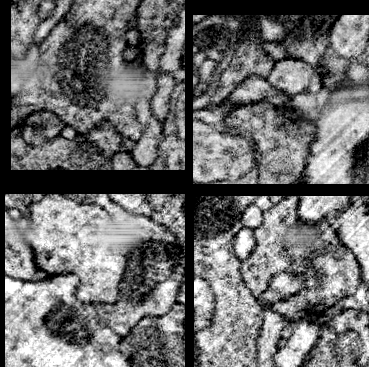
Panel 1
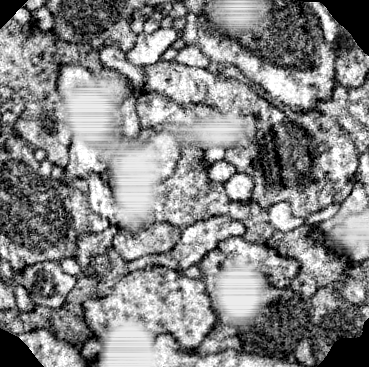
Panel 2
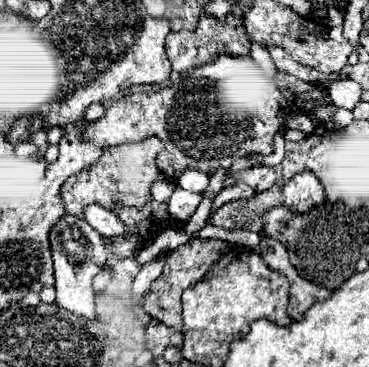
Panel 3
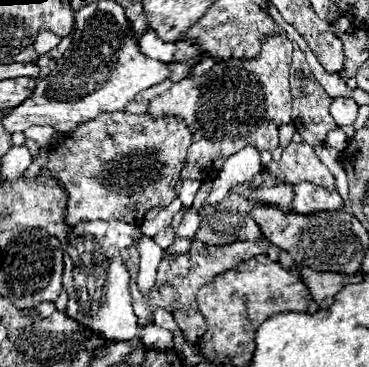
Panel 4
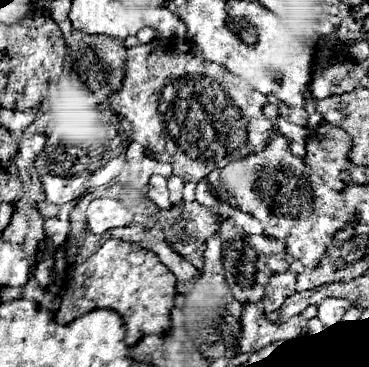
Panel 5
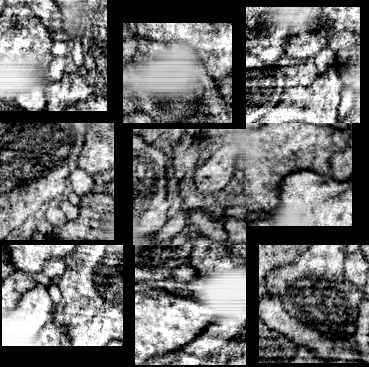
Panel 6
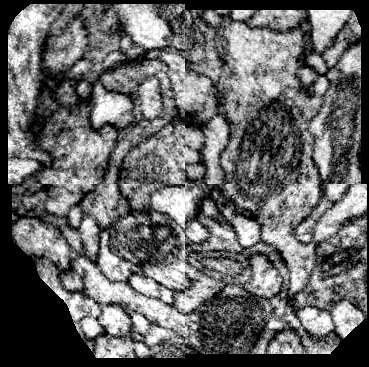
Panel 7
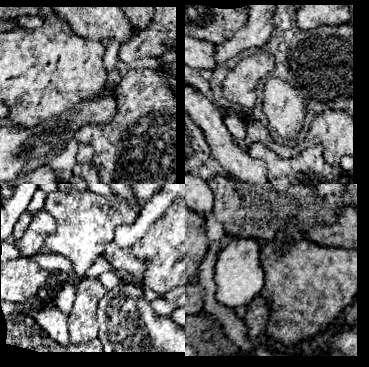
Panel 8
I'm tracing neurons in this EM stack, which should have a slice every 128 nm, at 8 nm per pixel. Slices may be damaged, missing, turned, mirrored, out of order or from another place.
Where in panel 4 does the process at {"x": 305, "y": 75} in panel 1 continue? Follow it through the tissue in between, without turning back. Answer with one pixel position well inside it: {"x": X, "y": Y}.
{"x": 11, "y": 166}

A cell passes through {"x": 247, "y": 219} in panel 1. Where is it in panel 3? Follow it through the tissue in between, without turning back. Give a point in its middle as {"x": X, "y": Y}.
{"x": 185, "y": 203}

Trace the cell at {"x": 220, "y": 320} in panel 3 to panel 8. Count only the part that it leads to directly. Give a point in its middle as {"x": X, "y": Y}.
{"x": 307, "y": 286}

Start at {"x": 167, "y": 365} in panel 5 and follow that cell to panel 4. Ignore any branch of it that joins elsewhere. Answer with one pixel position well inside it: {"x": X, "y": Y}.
{"x": 325, "y": 284}

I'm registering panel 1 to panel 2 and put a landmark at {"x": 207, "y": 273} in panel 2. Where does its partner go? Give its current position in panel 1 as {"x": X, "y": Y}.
{"x": 150, "y": 269}

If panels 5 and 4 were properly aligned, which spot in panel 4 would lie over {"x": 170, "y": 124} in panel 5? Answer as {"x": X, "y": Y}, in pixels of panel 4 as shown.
{"x": 118, "y": 200}

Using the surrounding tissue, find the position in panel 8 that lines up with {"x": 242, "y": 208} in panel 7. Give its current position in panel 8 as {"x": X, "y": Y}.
{"x": 210, "y": 128}

